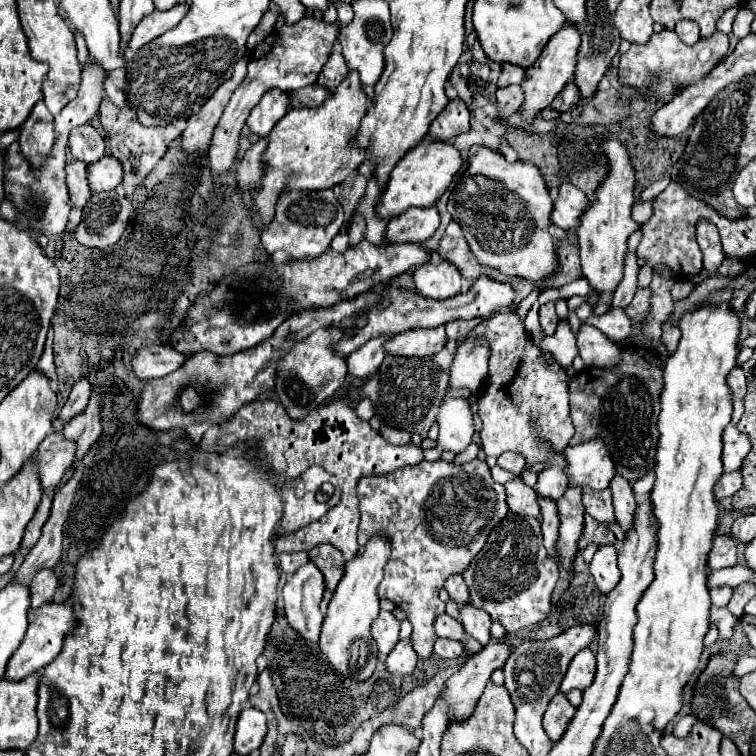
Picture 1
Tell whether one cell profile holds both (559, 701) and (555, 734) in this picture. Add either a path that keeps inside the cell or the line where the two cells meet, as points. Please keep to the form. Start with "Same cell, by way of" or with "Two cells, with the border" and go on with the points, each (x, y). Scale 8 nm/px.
Same cell, by way of (552, 725)

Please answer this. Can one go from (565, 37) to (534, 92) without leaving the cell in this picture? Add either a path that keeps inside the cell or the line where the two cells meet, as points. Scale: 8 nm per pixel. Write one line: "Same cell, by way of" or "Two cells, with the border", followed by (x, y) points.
Same cell, by way of (536, 94)

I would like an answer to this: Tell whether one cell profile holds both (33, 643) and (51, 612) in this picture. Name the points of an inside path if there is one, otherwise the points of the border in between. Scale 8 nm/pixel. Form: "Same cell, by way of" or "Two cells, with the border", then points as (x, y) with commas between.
Same cell, by way of (46, 632), (43, 612)

